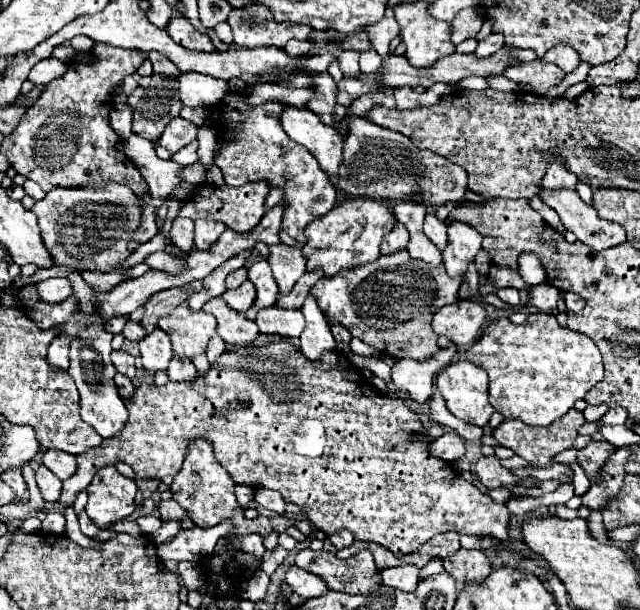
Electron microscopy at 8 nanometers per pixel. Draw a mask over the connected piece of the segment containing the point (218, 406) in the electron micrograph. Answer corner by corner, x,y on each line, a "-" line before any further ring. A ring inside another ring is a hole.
270,341
266,345
226,345
226,351
216,359
216,363
212,363
212,367
206,371
206,375
196,375
192,381
166,383
162,387
140,383
134,389
134,395
130,399
124,399
124,403
126,403
126,409
128,409
128,421
124,425
124,431
118,431
114,437
104,439
98,447
76,455
78,469
70,479
64,481
64,491
62,491
62,497
58,501
60,509
64,509
66,505
72,505
76,495
78,495
78,491
86,489
88,483
92,481
94,473
104,465
116,465
116,463
124,461
134,469
136,479
162,479
164,475
176,475
182,469
188,445
192,441
206,439
214,447
216,461
232,475
232,481
236,485
248,485
248,487
254,487
254,489
266,487
266,489
280,491
284,501
298,505
308,515
308,519
314,523
314,527
322,529
326,535
332,535
332,533
336,533
336,531
340,531
344,527
344,529
350,529
354,533
354,539
374,541
374,543
390,549
396,557
402,557
402,555
408,555
408,553
416,551
432,535
444,533
444,531
456,531
456,533
462,533
462,535
492,535
498,541
508,543
508,519
510,519
510,513
508,513
506,505
494,503
476,485
466,481
452,467
452,463
444,463
442,459
436,459
430,453
432,437
426,435
426,429
422,427
420,417
418,415
396,415
396,411
410,411
410,409
404,405
402,399
396,399
396,397
390,397
390,395
384,395
384,393
376,391
374,385
370,383
370,379
364,377
364,373
358,367
354,367
352,361
348,357
344,357
344,353
330,351
330,353
324,353
320,359
310,361
310,359
304,359
302,351
296,347
294,341
-
384,419
396,419
396,423
400,423
400,419
408,419
408,423
412,423
412,427
408,427
408,431
400,431
400,427
396,427
396,431
384,431

